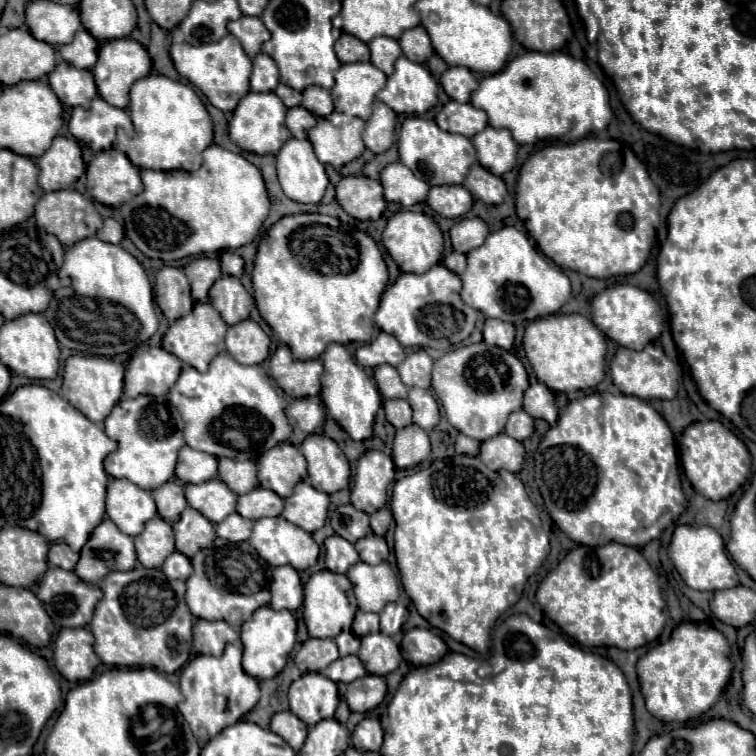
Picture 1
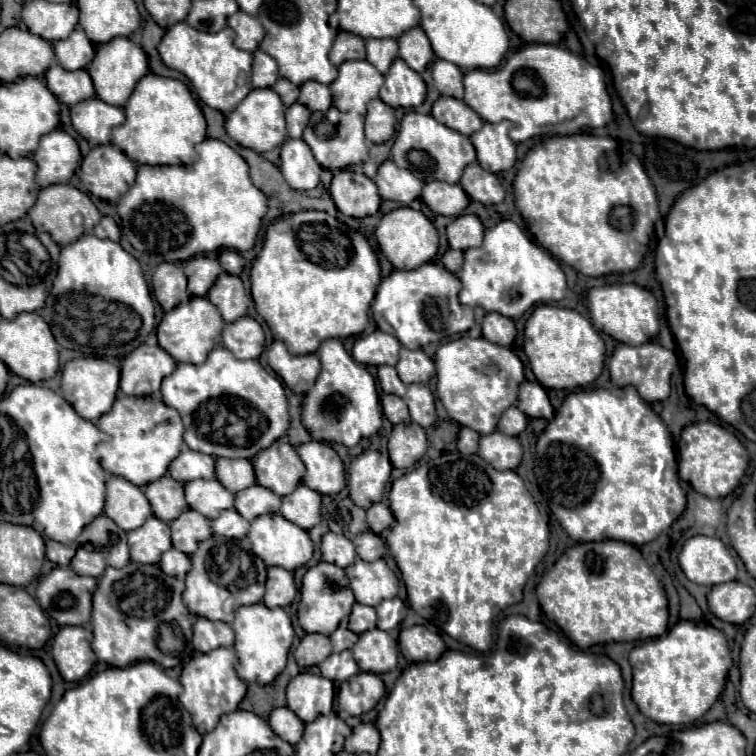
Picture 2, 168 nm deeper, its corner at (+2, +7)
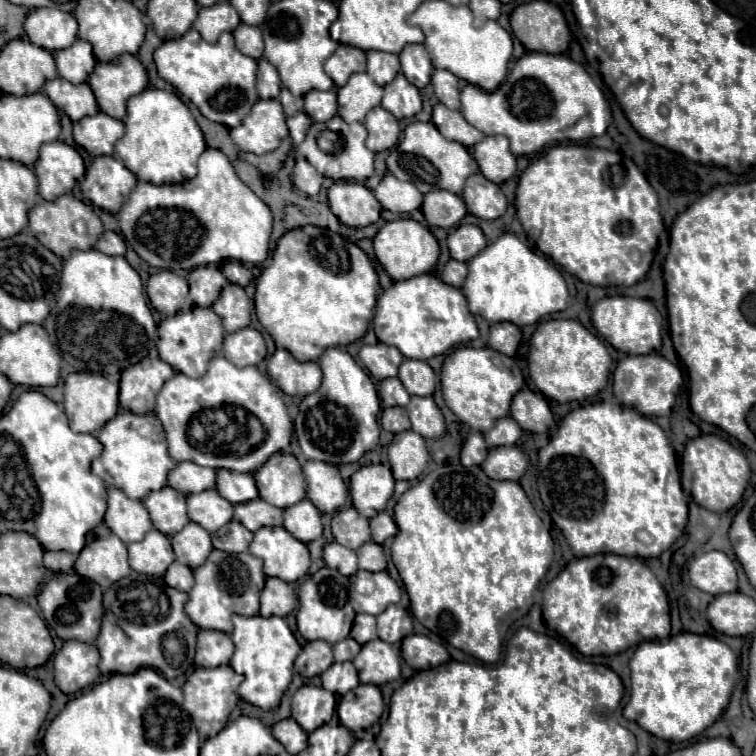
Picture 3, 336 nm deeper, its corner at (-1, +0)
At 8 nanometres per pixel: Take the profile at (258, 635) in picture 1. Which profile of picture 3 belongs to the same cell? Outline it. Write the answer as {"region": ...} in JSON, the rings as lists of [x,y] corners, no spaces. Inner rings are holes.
{"region":[[[233,615],[233,625],[235,625],[235,629],[231,633],[231,639],[235,643],[235,653],[233,653],[229,665],[245,677],[237,689],[237,695],[243,701],[247,701],[263,711],[271,711],[271,709],[279,707],[281,697],[291,683],[293,663],[301,651],[301,645],[293,637],[287,621],[281,617],[265,619],[261,615],[253,615],[253,617]]]}

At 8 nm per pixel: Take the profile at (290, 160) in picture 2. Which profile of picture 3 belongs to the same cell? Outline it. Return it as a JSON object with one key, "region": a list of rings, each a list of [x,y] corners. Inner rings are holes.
{"region":[[[297,157],[295,169],[293,169],[295,187],[307,195],[317,195],[321,189],[321,181],[323,181],[323,175],[319,175],[307,159]]]}

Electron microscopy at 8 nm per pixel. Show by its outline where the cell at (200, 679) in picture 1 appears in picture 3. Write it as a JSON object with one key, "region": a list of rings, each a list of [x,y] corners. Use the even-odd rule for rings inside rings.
{"region":[[[221,665],[215,669],[205,669],[205,667],[197,667],[189,679],[183,685],[183,709],[191,715],[201,741],[217,735],[229,721],[229,713],[235,709],[239,697],[235,695],[239,683],[243,681],[243,675],[237,675],[229,665]]]}

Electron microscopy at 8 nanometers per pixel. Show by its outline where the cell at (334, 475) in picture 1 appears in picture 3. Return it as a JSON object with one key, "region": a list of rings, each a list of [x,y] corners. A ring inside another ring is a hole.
{"region":[[[307,461],[303,465],[307,481],[307,499],[311,491],[311,503],[321,513],[333,513],[347,501],[347,485],[343,483],[339,469],[327,463]]]}

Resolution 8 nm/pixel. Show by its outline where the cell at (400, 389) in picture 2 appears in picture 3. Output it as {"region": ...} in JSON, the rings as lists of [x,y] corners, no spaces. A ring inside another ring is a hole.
{"region":[[[397,377],[383,379],[379,383],[379,397],[381,397],[385,407],[395,407],[395,405],[405,407],[409,403],[409,399],[411,399],[411,395],[407,393],[407,389],[403,387],[403,383]]]}

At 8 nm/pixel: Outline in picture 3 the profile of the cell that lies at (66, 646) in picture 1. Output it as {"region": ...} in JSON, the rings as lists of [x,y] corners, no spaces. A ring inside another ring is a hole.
{"region":[[[65,641],[61,651],[53,657],[55,667],[55,683],[57,687],[71,695],[99,679],[99,651],[91,643],[81,641]]]}

